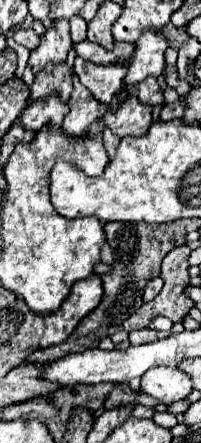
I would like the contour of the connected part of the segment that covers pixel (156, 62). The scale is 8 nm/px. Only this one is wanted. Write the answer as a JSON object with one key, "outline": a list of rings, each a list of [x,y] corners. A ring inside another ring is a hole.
{"outline":[[[147,30],[139,36],[135,42],[135,54],[127,68],[125,84],[133,86],[147,76],[161,76],[165,68],[165,50],[167,50],[167,38],[161,32]]]}

